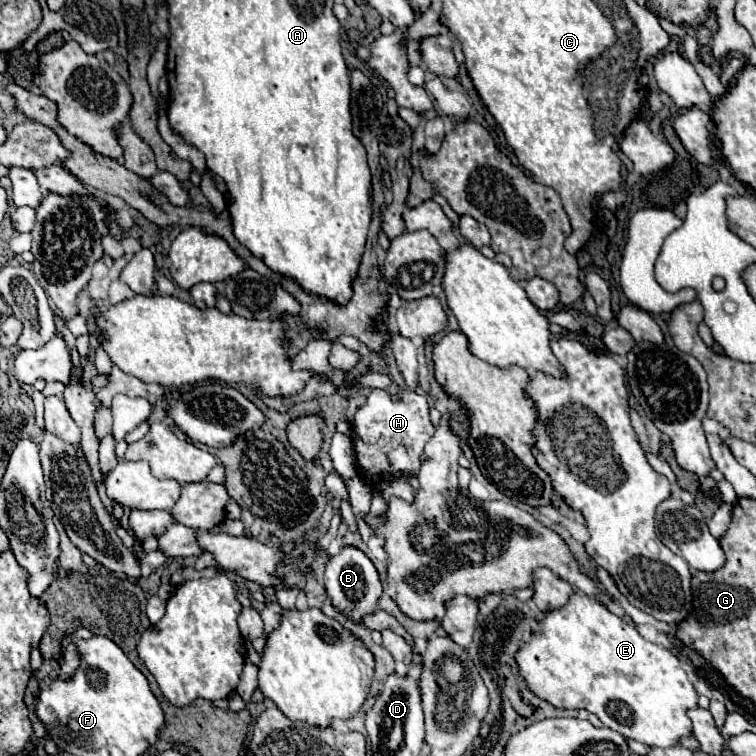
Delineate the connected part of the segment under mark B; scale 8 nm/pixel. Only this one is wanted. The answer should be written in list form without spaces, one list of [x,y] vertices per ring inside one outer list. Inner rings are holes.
[[[352,545],[342,547],[338,555],[328,559],[326,573],[324,573],[324,587],[328,591],[328,597],[332,599],[332,605],[344,611],[354,621],[360,621],[364,615],[374,613],[378,609],[378,599],[382,595],[382,581],[378,569],[364,555],[364,551]]]

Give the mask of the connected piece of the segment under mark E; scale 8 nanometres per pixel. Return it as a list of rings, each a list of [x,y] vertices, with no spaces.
[[[574,593],[564,607],[548,611],[538,623],[540,635],[534,635],[530,643],[520,647],[516,661],[528,687],[540,699],[552,703],[554,707],[586,709],[608,729],[648,747],[676,747],[684,737],[692,737],[692,721],[686,713],[698,707],[698,693],[688,681],[680,659],[668,649],[646,641],[636,627],[628,625],[624,619],[610,613],[602,603],[582,593]]]

